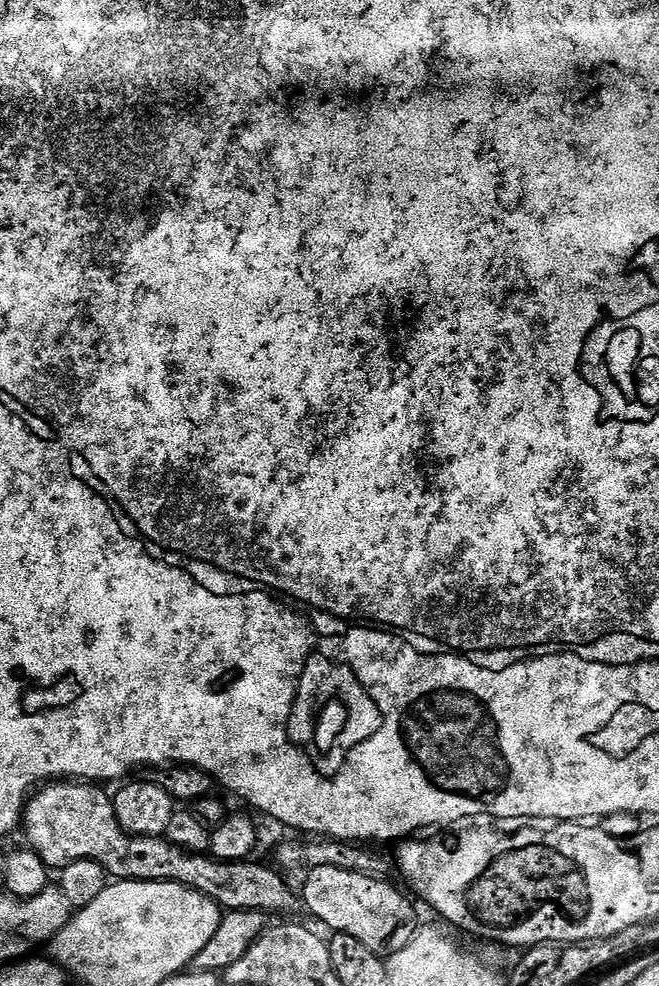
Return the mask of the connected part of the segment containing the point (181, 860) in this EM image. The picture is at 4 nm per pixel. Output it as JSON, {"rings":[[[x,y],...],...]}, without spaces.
{"rings":[[[58,780],[37,787],[29,795],[22,813],[22,832],[28,835],[27,847],[36,852],[41,862],[49,869],[60,870],[65,865],[80,859],[96,860],[116,880],[173,880],[175,884],[184,884],[187,888],[198,890],[210,898],[221,909],[239,912],[242,909],[271,914],[271,912],[294,912],[300,908],[300,898],[292,892],[283,876],[271,865],[266,866],[255,860],[216,860],[211,854],[197,854],[169,844],[167,839],[159,836],[133,836],[118,822],[112,805],[112,796],[104,793],[99,783],[73,782]]]}

